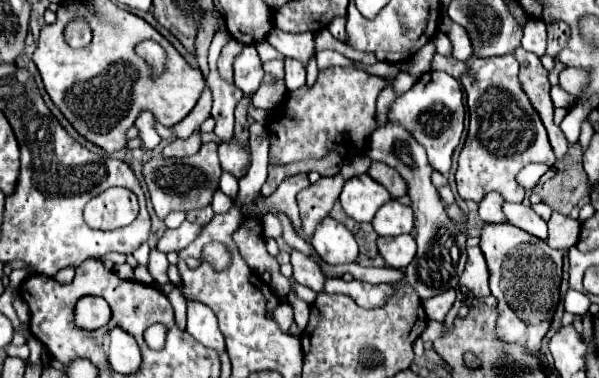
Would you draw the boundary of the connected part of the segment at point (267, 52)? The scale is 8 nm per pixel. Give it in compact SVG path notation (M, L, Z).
M267 40L260 42L260 44L256 44L256 49L262 62L270 61L273 59L285 59L285 57L275 48L273 48Z

